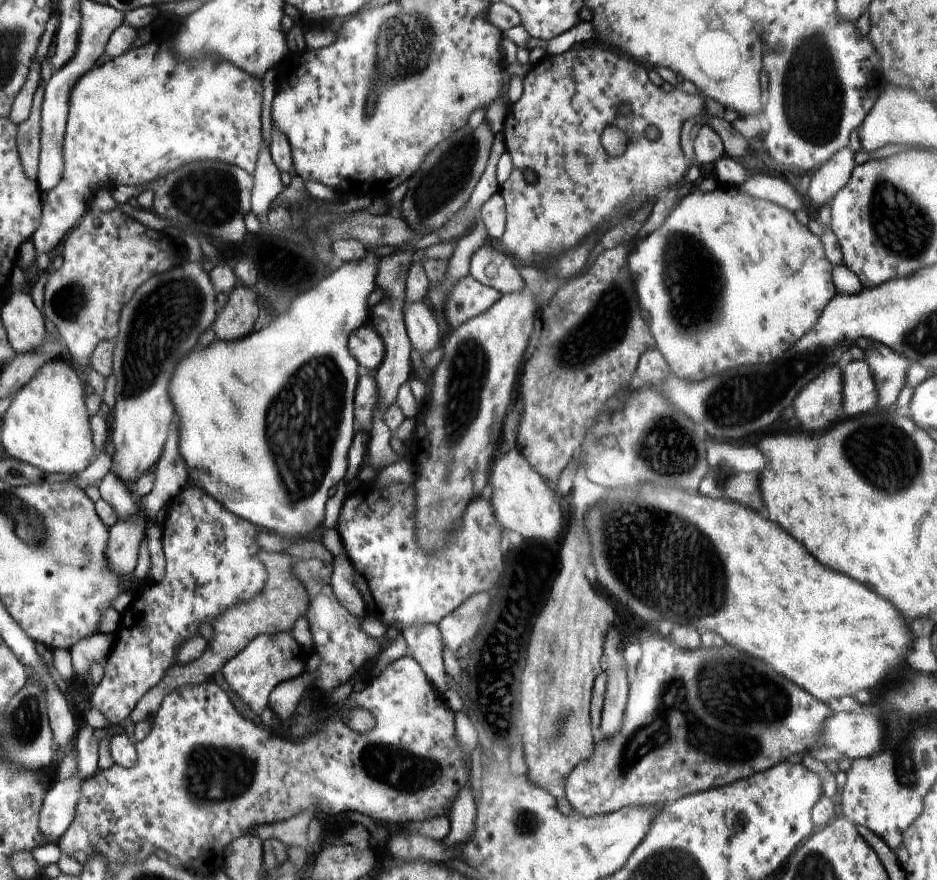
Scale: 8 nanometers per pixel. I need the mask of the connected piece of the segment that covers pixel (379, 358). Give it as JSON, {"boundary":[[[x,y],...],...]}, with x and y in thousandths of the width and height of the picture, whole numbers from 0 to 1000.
{"boundary":[[[395,367],[386,369],[383,375],[375,380],[371,393],[379,408],[384,408],[384,416],[393,420],[403,420],[410,409],[409,384]]]}

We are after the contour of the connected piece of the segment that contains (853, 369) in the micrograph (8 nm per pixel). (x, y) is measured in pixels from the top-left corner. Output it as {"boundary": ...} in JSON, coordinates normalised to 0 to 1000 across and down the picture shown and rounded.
{"boundary":[[[922,409],[900,413],[900,463],[905,473],[916,473],[935,466],[936,445],[930,416]]]}

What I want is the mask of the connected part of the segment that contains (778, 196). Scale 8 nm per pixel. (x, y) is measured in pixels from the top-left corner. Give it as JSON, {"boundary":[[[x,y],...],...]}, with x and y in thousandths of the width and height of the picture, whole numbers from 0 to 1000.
{"boundary":[[[806,198],[803,205],[798,205],[790,215],[796,220],[815,225],[815,227],[837,234],[839,239],[852,240],[860,238],[862,225],[858,225],[845,210],[832,202],[818,200],[818,198]]]}

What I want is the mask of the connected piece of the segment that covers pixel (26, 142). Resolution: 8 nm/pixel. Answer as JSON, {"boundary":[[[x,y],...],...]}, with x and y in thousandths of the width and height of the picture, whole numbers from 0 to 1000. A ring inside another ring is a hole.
{"boundary":[[[43,98],[37,109],[34,130],[26,141],[21,142],[19,166],[23,175],[23,186],[28,198],[42,205],[42,189],[45,175],[46,123],[49,111],[49,99]]]}

